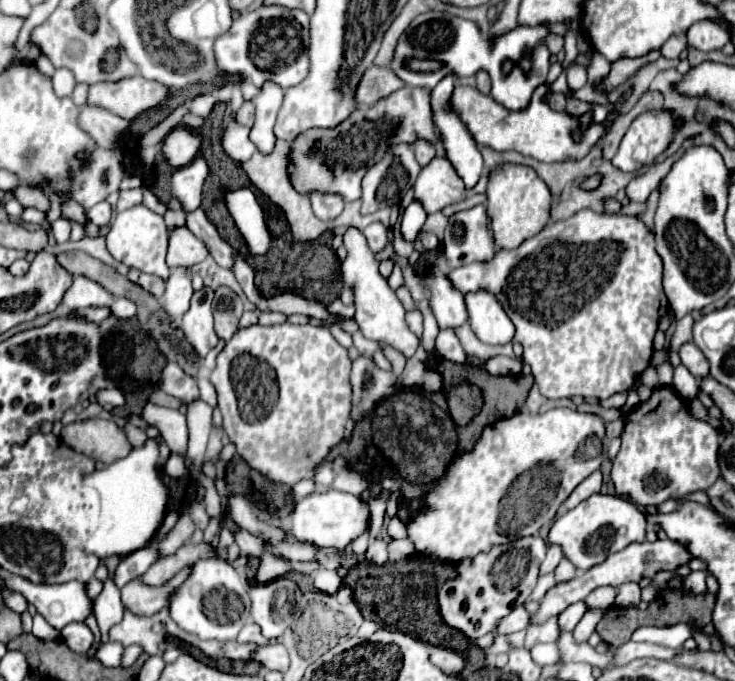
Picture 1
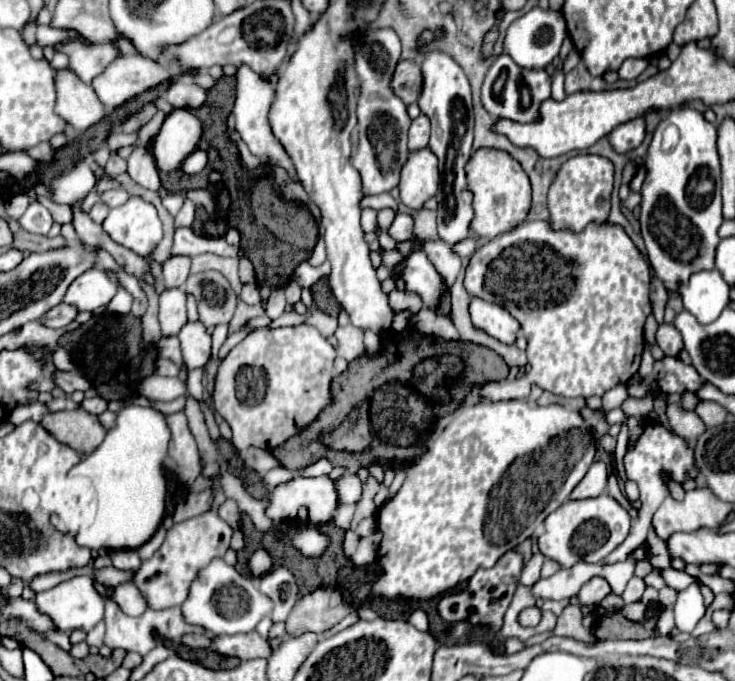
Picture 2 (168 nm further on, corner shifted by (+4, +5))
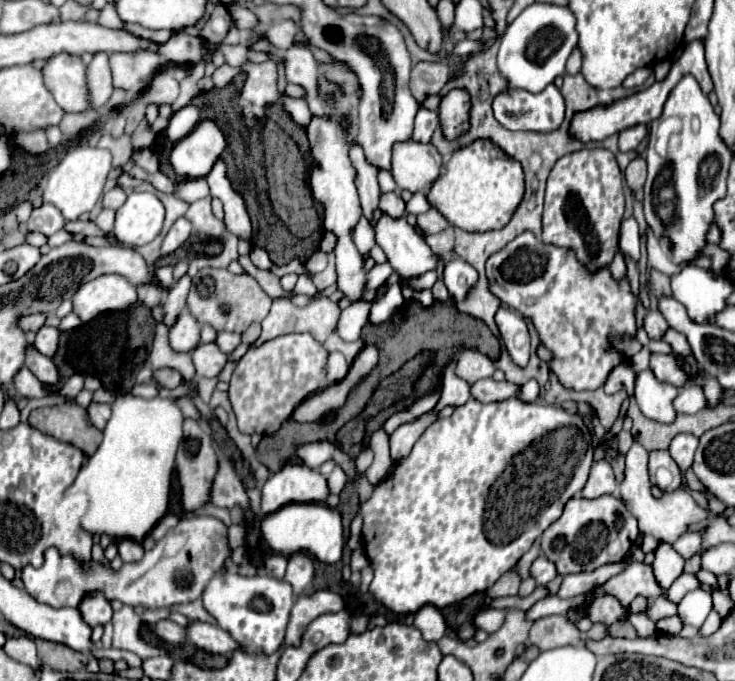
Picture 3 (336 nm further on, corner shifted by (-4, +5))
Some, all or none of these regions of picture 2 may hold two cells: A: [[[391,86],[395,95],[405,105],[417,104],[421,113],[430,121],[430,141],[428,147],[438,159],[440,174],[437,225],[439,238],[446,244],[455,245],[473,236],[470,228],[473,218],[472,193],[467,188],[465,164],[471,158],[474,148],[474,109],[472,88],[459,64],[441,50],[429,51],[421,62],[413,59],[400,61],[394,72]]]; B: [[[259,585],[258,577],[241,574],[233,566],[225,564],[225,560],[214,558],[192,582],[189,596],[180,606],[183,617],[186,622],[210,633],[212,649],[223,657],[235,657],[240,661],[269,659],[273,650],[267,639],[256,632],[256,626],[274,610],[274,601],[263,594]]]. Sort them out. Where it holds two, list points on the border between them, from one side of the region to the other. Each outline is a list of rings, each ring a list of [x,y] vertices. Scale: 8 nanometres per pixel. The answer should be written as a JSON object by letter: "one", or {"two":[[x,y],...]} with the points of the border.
{"A":{"two":[[420,62],[422,88],[417,103]]},"B":{"two":[[255,631],[214,634],[212,636]]}}

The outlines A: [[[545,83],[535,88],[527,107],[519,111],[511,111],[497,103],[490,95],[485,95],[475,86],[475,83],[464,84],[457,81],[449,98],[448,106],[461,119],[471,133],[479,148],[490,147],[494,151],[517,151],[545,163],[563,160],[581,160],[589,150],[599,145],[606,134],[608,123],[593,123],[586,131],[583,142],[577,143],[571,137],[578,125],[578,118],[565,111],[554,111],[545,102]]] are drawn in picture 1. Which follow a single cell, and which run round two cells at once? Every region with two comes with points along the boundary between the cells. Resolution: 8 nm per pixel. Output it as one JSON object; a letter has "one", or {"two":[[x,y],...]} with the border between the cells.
{"A":"one"}

